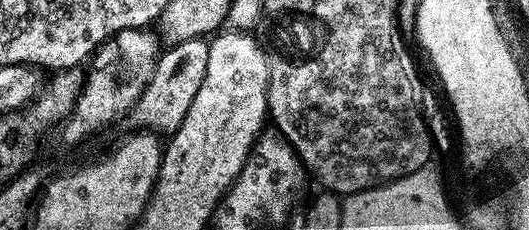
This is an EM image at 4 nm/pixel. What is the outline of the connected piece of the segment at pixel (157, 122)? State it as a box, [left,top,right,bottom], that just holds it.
[132,39,208,134]

